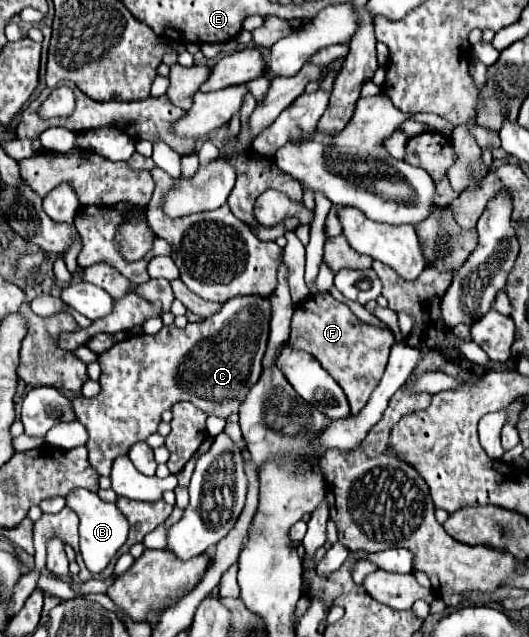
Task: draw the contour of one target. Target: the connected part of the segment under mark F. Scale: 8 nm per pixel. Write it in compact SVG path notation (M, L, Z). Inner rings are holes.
M319 293L299 305L291 321L289 345L311 353L315 359L319 359L321 365L325 365L331 377L335 377L335 381L345 391L353 415L367 405L369 395L379 385L387 365L391 343L393 335L389 331L359 321L353 311L345 303L335 301L331 293Z

